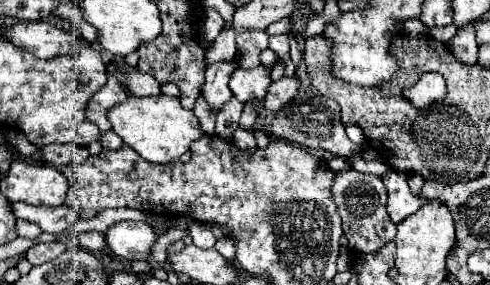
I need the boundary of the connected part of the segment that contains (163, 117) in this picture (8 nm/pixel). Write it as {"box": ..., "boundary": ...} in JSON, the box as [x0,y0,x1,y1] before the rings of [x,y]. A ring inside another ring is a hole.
{"box":[106,94,204,164],"boundary":[[[164,94],[146,96],[146,98],[128,96],[126,102],[110,108],[106,112],[106,118],[112,126],[112,132],[116,132],[124,140],[124,144],[134,148],[144,160],[156,162],[156,164],[164,164],[180,158],[190,148],[190,144],[204,134],[200,130],[200,124],[194,112],[182,108],[178,98],[164,96]]]}

